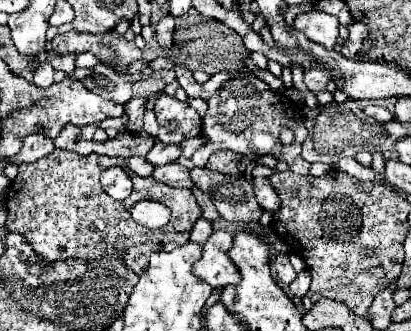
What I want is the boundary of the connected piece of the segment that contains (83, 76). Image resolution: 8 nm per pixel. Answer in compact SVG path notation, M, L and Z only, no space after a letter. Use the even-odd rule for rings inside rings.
M98 64L94 68L76 68L74 76L92 92L96 92L98 96L118 102L118 104L126 104L132 96L132 88L130 84L116 74L112 68L106 68L104 64Z

